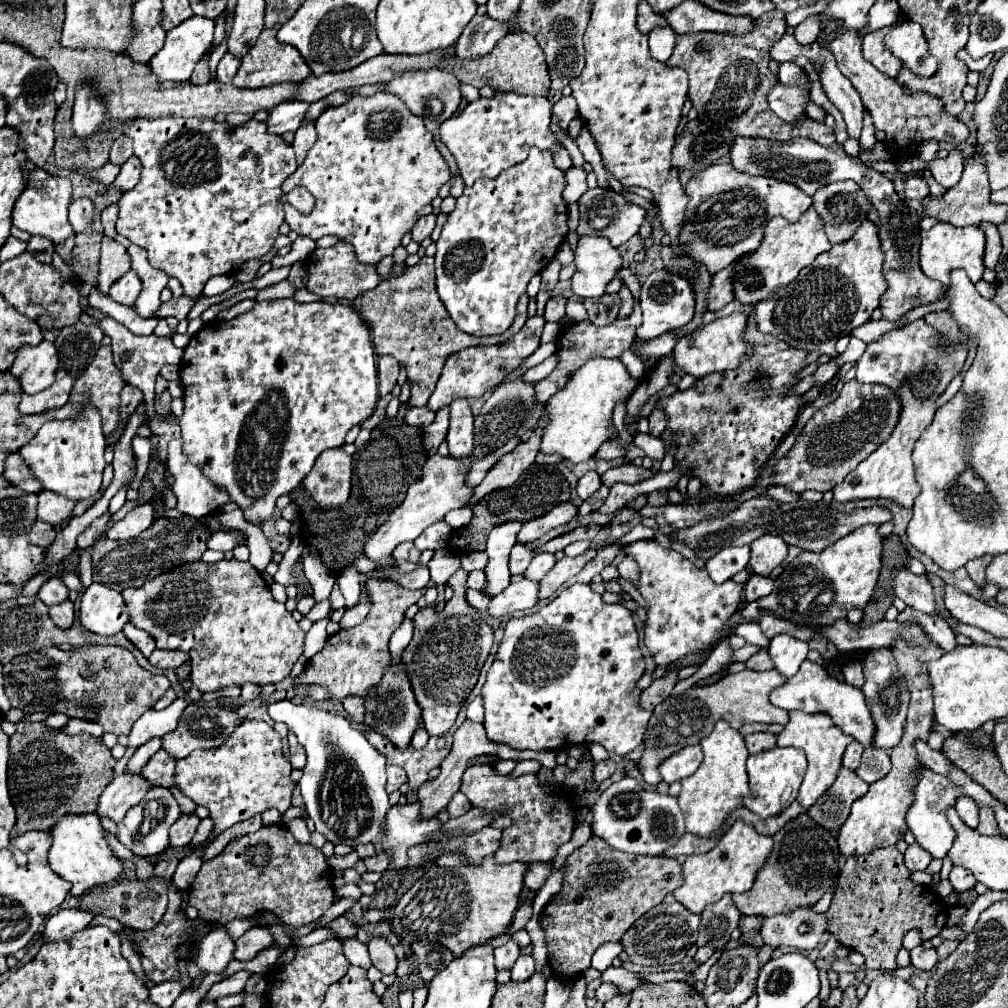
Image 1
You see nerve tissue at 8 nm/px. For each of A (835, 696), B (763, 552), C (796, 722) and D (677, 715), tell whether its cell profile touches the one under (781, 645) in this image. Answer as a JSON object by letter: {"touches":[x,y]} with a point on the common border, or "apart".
{"A":{"touches":[797,671]},"B":"apart","C":"apart","D":{"touches":[779,672]}}

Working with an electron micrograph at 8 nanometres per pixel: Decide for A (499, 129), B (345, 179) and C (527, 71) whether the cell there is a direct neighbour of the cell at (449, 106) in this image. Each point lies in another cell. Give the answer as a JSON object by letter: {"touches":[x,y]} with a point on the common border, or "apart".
{"A":{"touches":[446,120]},"B":{"touches":[409,108]},"C":{"touches":[452,73]}}

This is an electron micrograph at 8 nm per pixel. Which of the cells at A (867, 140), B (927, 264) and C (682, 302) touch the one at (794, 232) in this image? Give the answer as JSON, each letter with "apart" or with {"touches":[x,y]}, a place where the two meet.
{"A":"apart","B":"apart","C":"apart"}

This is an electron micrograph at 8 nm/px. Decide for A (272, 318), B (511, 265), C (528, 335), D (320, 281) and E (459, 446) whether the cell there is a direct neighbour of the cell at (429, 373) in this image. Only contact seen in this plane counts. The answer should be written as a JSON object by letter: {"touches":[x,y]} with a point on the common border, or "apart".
{"A":{"touches":[372,342]},"B":{"touches":[453,320]},"C":{"touches":[472,346]},"D":{"touches":[367,290]},"E":"apart"}

